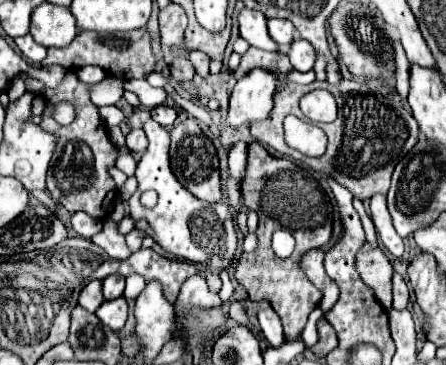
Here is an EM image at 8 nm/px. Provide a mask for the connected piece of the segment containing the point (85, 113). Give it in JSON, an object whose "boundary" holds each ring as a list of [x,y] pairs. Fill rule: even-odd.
{"boundary":[[[73,71],[67,73],[67,77],[63,79],[63,83],[59,87],[41,89],[41,95],[45,99],[45,111],[41,115],[39,125],[45,131],[59,137],[57,151],[55,151],[55,155],[49,163],[49,171],[47,171],[47,189],[49,189],[51,197],[71,213],[83,211],[83,213],[91,215],[93,219],[103,221],[109,215],[109,207],[111,207],[113,199],[117,197],[117,187],[115,187],[113,177],[109,175],[109,169],[115,165],[119,155],[125,155],[129,151],[127,151],[127,147],[119,149],[109,139],[107,129],[105,129],[99,113],[97,113],[97,107],[89,99],[87,89],[89,87],[85,83],[81,83]],[[59,101],[73,103],[73,107],[77,111],[75,121],[67,127],[61,127],[51,119],[51,109]]]}

